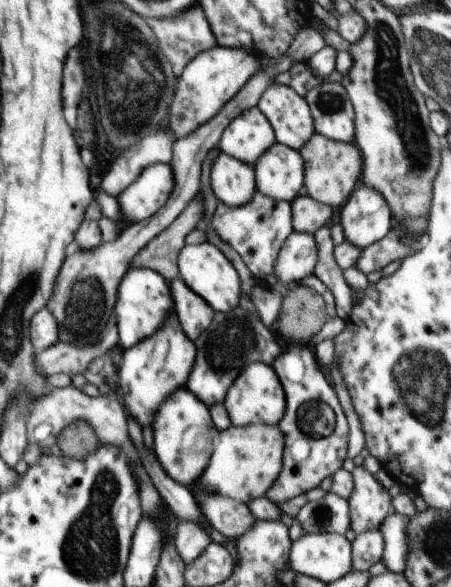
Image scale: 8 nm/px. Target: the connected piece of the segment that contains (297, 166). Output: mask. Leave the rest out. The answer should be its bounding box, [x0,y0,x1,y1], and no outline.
[253,142,304,203]

